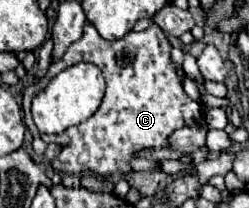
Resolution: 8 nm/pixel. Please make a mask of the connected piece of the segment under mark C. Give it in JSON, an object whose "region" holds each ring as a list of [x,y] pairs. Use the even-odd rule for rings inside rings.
{"region":[[[87,23],[85,33],[79,41],[75,41],[67,55],[63,55],[61,61],[51,63],[49,71],[43,79],[35,81],[31,87],[23,93],[23,113],[25,113],[25,125],[29,127],[33,137],[41,137],[45,143],[59,143],[63,145],[63,151],[53,161],[55,171],[61,173],[81,173],[81,171],[93,171],[99,175],[113,175],[113,173],[127,173],[129,159],[135,151],[143,147],[165,147],[167,137],[183,127],[189,125],[193,119],[203,115],[203,107],[197,105],[193,99],[189,99],[183,91],[183,83],[177,77],[175,65],[171,61],[171,49],[173,45],[165,37],[159,25],[151,25],[149,29],[135,33],[129,31],[123,39],[117,41],[105,41],[97,29]],[[91,61],[95,63],[107,81],[107,91],[103,97],[103,103],[99,109],[83,123],[65,129],[57,135],[43,135],[37,131],[33,119],[31,119],[31,101],[33,97],[47,87],[47,83],[67,67]]]}

